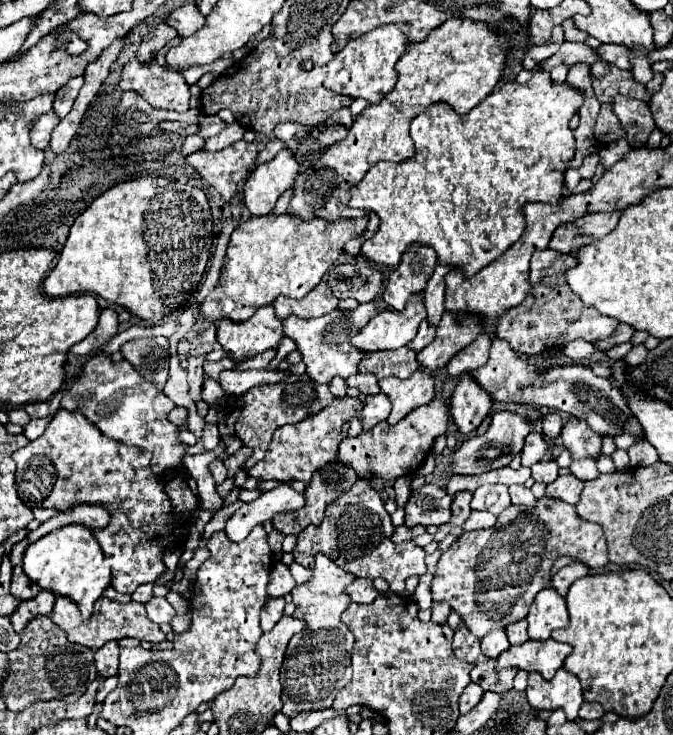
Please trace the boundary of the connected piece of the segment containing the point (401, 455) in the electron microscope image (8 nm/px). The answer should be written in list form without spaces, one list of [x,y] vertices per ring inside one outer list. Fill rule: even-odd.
[[[447,379],[443,385],[441,395],[435,395],[435,399],[415,411],[411,411],[405,419],[401,419],[397,425],[389,425],[387,421],[377,423],[369,431],[361,431],[357,437],[347,437],[339,445],[339,455],[337,459],[341,463],[351,465],[359,475],[367,477],[369,473],[375,473],[381,479],[397,479],[401,475],[413,475],[425,457],[431,453],[431,445],[437,435],[443,435],[447,431],[447,401],[455,389],[457,379]],[[445,397],[445,401],[441,401]]]

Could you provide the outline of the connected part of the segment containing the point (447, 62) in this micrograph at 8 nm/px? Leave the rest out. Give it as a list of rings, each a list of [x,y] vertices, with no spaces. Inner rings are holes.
[[[449,19],[429,33],[425,41],[411,43],[395,65],[399,79],[389,95],[381,99],[381,103],[367,105],[367,109],[363,109],[363,113],[353,121],[349,135],[329,147],[323,157],[305,171],[305,183],[301,183],[299,173],[295,179],[295,195],[287,213],[299,215],[303,219],[321,217],[327,221],[345,217],[343,209],[347,209],[345,205],[349,201],[349,187],[357,185],[369,167],[373,167],[373,163],[405,161],[413,155],[415,149],[409,137],[409,123],[415,115],[425,111],[435,101],[445,101],[457,113],[467,113],[495,89],[505,69],[509,41],[509,35],[491,31],[491,27],[483,21]],[[329,171],[337,173],[331,181]]]

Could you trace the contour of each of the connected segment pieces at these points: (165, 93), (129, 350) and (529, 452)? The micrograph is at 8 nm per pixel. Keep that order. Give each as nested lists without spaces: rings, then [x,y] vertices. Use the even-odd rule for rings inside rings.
[[[137,59],[129,61],[123,71],[121,71],[121,81],[119,87],[123,91],[135,91],[139,93],[147,103],[151,103],[157,109],[173,109],[173,111],[181,111],[185,113],[189,109],[189,85],[185,83],[185,79],[179,73],[167,71],[163,67],[159,67],[155,61],[151,63],[153,67],[143,67]]]
[[[143,337],[127,341],[121,347],[123,357],[137,367],[137,371],[151,379],[163,383],[167,381],[169,369],[169,341],[165,337]]]
[[[529,433],[529,437],[525,439],[525,447],[523,447],[523,465],[531,467],[533,463],[541,461],[545,457],[547,449],[549,449],[549,445],[541,433]]]

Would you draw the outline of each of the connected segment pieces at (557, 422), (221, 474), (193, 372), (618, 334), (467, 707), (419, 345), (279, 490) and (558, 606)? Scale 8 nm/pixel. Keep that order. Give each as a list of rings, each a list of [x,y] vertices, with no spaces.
[[[547,413],[541,421],[541,429],[543,435],[547,437],[547,441],[557,441],[557,437],[561,435],[561,427],[563,427],[563,419],[559,413]]]
[[[215,459],[213,463],[209,463],[209,471],[211,471],[211,475],[213,475],[213,479],[217,483],[223,483],[225,477],[227,477],[227,469],[225,469],[225,465],[223,465],[221,459]]]
[[[189,355],[189,369],[187,369],[187,381],[190,387],[189,393],[192,399],[195,399],[202,392],[203,385],[203,355]]]
[[[619,323],[619,325],[617,325],[617,331],[613,333],[613,337],[609,337],[609,339],[605,339],[605,341],[597,341],[595,345],[597,345],[599,349],[607,349],[607,347],[613,347],[613,345],[619,345],[619,343],[625,343],[625,341],[631,341],[633,333],[635,333],[635,329],[633,329],[631,325]]]
[[[469,683],[465,687],[465,691],[461,693],[461,697],[459,697],[459,709],[461,709],[461,713],[469,713],[481,701],[481,695],[483,695],[481,685]]]
[[[421,321],[421,327],[419,327],[415,339],[413,339],[407,347],[411,347],[413,351],[421,351],[425,345],[429,345],[429,343],[433,341],[433,337],[435,337],[435,329],[437,329],[437,327],[431,325],[429,321]]]
[[[289,485],[275,487],[267,493],[263,493],[259,499],[245,503],[241,509],[237,509],[225,525],[225,533],[231,541],[243,541],[247,533],[267,519],[273,519],[275,513],[281,511],[297,511],[305,505],[305,497],[297,491],[293,491]]]
[[[543,589],[537,593],[529,613],[527,613],[527,623],[529,623],[529,637],[537,641],[549,639],[553,629],[565,627],[569,623],[565,599],[553,589]]]

